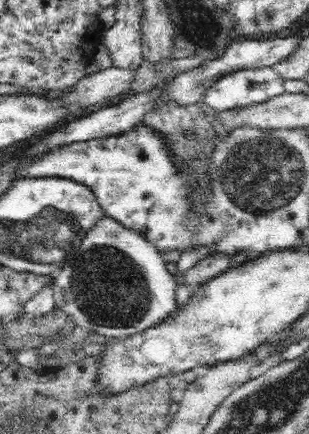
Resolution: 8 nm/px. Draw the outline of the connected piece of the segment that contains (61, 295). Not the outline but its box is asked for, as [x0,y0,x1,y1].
[54,212,176,337]

